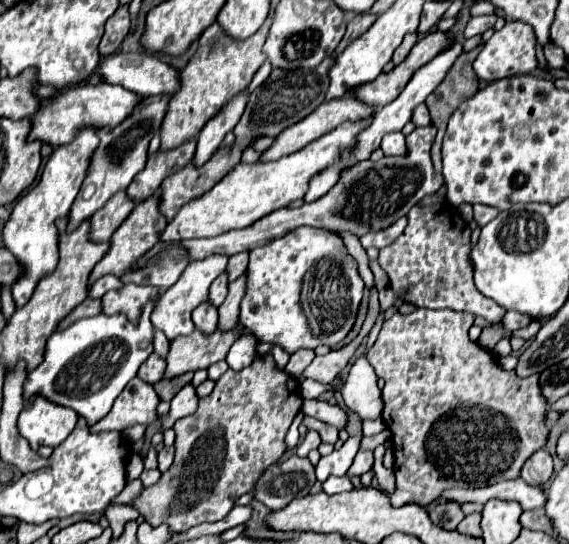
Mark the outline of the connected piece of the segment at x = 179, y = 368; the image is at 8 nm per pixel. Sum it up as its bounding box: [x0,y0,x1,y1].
[164,330,236,380]

